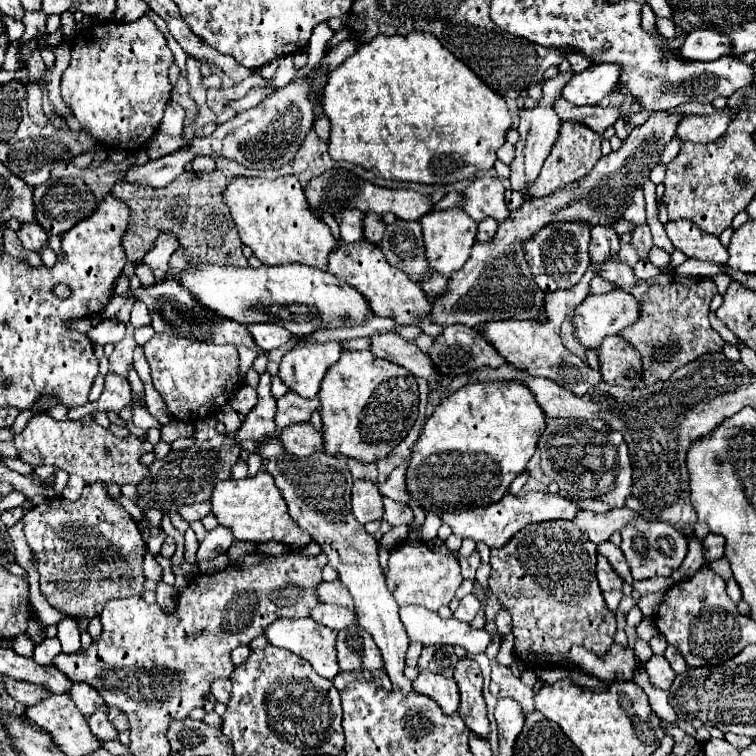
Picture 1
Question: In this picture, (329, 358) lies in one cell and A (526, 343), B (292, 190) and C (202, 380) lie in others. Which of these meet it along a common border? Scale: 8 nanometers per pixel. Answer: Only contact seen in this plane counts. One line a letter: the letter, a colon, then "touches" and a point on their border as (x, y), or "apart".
A: apart
B: apart
C: apart

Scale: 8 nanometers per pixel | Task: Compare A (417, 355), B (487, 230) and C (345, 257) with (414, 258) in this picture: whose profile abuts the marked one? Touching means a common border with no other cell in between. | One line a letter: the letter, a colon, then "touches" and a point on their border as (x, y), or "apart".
A: apart
B: apart
C: touches (392, 265)

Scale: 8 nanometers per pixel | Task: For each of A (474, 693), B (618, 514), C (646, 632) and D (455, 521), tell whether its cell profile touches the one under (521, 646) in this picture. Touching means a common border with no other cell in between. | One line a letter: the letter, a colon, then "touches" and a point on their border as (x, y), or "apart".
A: apart
B: touches (587, 536)
C: apart
D: touches (528, 525)

